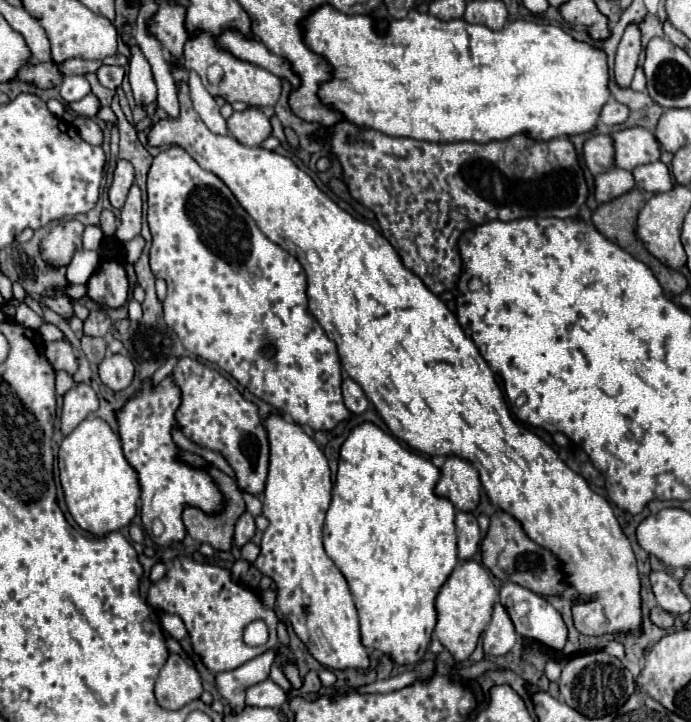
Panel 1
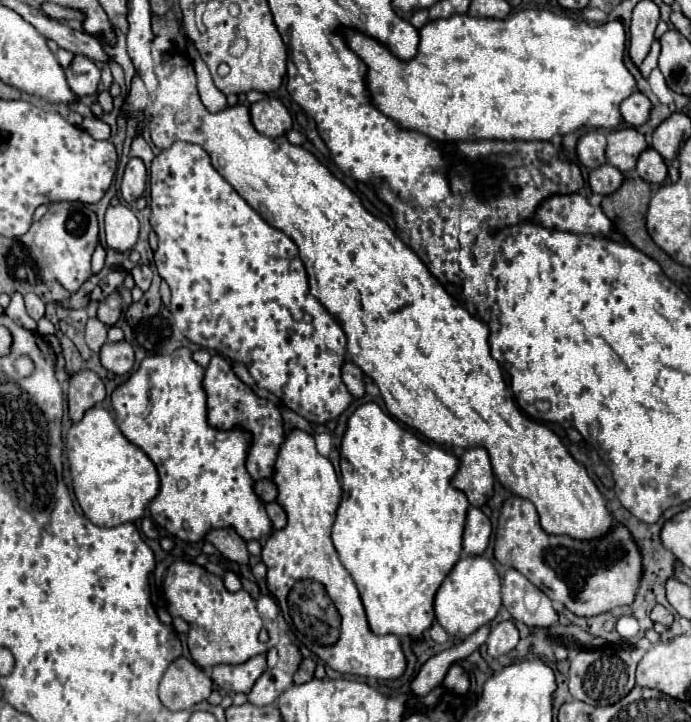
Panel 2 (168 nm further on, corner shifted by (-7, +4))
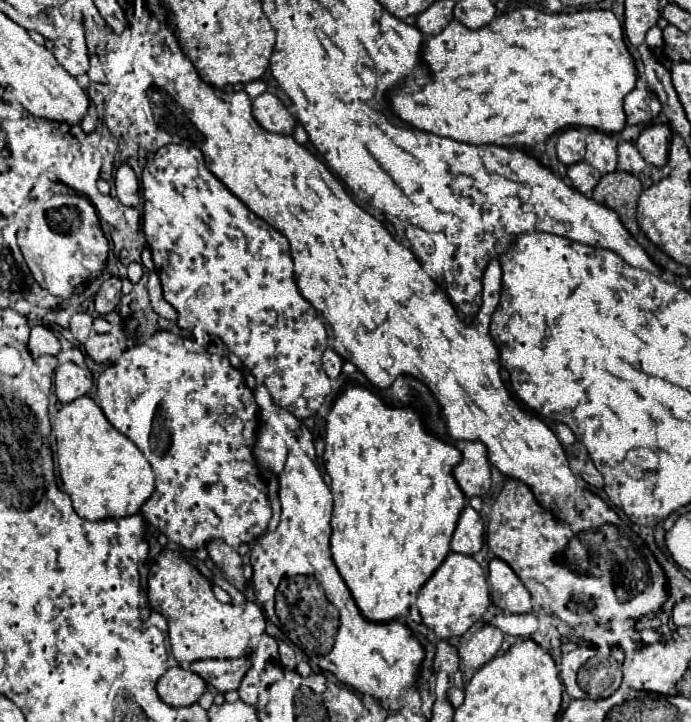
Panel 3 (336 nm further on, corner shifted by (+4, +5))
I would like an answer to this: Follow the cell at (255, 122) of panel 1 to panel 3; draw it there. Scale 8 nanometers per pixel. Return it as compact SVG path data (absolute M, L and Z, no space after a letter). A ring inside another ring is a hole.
M262 93L256 99L252 99L252 115L258 121L258 125L270 133L292 135L296 125L294 117L272 93Z

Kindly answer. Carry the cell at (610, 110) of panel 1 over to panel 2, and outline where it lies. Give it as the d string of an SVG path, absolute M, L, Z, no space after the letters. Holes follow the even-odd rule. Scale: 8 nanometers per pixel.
M633 90L633 94L631 94L627 100L623 100L623 104L621 104L621 114L623 114L623 120L625 120L627 124L631 124L631 126L641 126L641 124L645 124L645 122L649 120L651 108L653 108L651 100L649 100L643 92Z

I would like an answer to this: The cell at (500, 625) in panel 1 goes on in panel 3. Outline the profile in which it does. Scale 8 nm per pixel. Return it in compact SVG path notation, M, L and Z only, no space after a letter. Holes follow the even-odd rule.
M484 625L462 649L462 665L466 667L482 667L490 659L496 657L502 645L502 631L498 627Z

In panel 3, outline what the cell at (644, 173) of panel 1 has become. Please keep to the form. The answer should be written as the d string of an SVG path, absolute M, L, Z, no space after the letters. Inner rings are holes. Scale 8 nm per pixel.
M620 143L618 145L618 167L622 171L634 173L634 175L646 171L646 161L636 151L636 145L634 143Z

